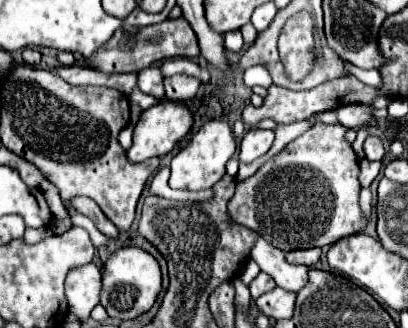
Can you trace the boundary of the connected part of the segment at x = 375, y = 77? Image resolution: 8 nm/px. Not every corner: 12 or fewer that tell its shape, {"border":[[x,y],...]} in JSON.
{"border":[[346,62],[346,70],[361,82],[377,88],[382,86],[377,69],[366,70]]}

